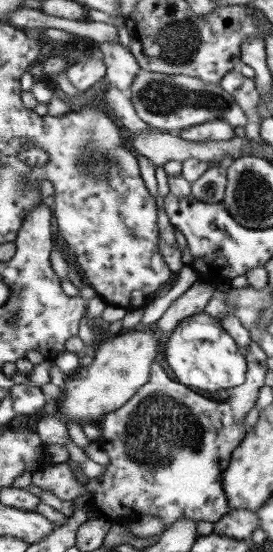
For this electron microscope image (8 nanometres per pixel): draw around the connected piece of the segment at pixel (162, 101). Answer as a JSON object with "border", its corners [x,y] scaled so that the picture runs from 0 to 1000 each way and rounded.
{"border":[[[520,127],[484,147],[484,183],[502,207],[553,232],[634,243],[678,234],[817,216],[853,230],[897,228],[916,214],[875,192],[857,170],[817,161],[806,152],[758,152],[725,139],[619,136]]]}

